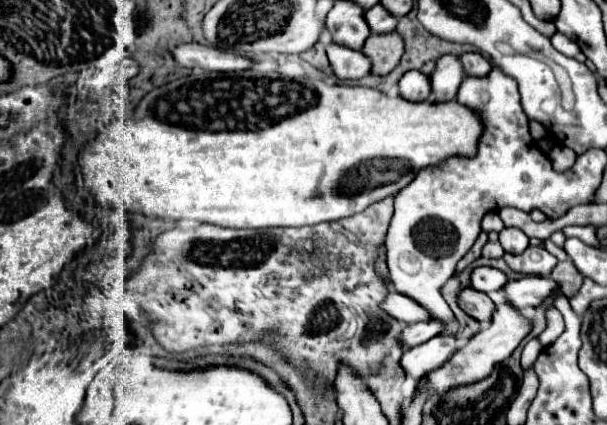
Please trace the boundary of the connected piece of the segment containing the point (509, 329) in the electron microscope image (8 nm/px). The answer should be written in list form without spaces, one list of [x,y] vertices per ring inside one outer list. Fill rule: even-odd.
[[[501,294],[493,296],[493,302],[495,302],[495,314],[489,322],[487,328],[479,330],[463,348],[459,348],[441,368],[429,372],[425,378],[427,378],[427,388],[435,394],[447,394],[447,390],[455,388],[455,386],[469,386],[471,382],[479,382],[483,378],[487,378],[487,374],[491,374],[491,370],[495,368],[497,362],[503,362],[505,358],[511,356],[511,352],[519,346],[519,342],[529,334],[531,330],[531,324],[521,318],[517,314],[515,308],[511,308]]]

